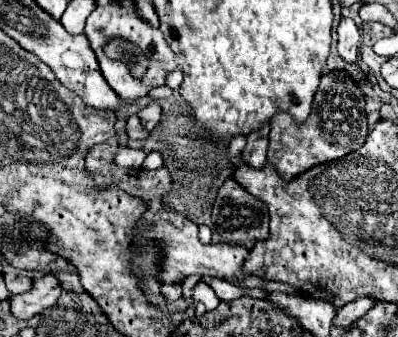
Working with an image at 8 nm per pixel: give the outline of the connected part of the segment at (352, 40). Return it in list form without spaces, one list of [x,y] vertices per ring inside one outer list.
[[[341,19],[339,27],[339,43],[337,43],[337,51],[341,55],[341,59],[349,65],[357,63],[357,51],[359,51],[359,41],[361,41],[361,33],[359,27],[355,25],[353,19]]]

